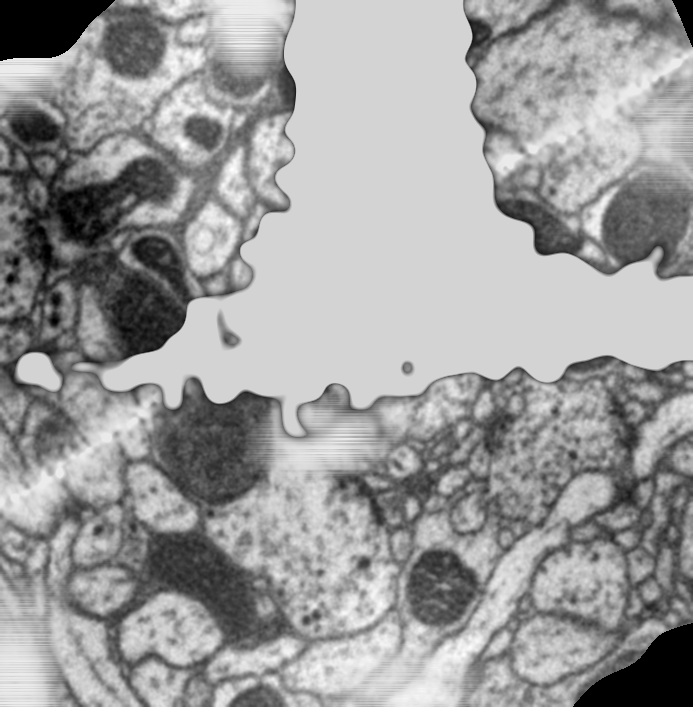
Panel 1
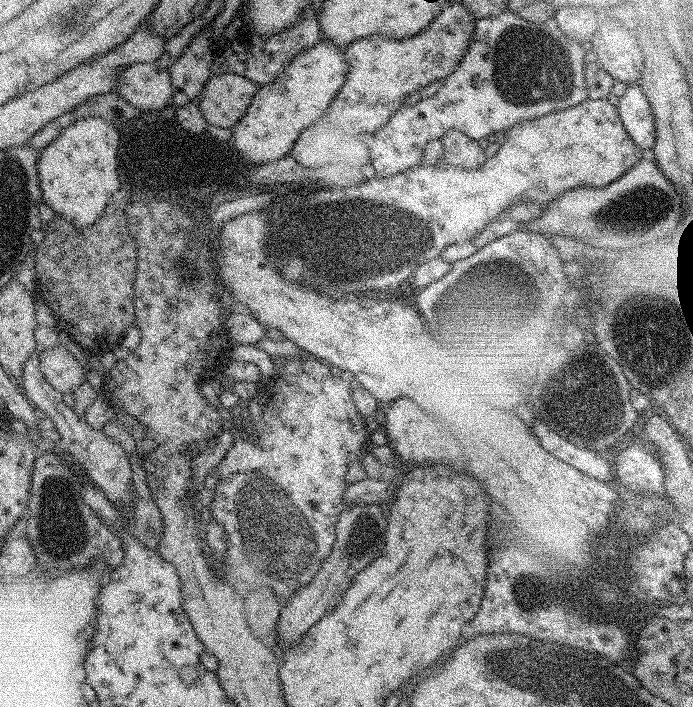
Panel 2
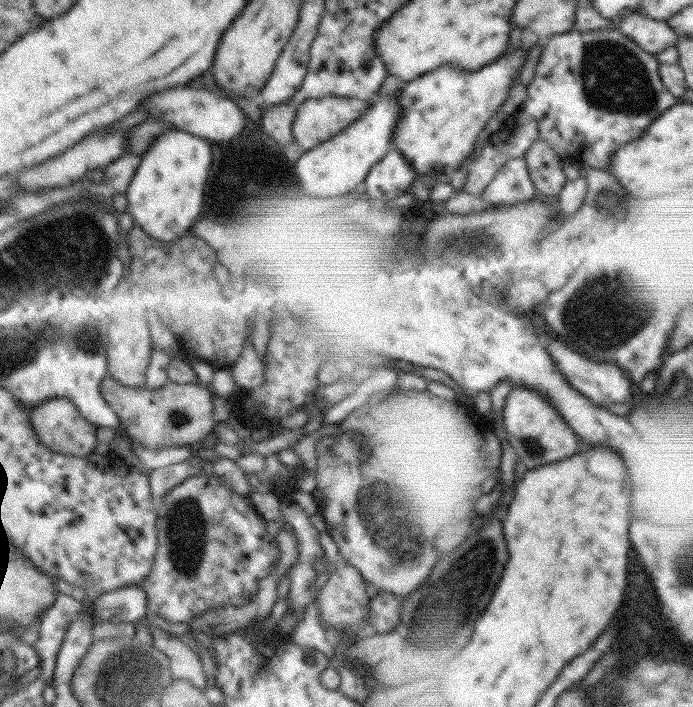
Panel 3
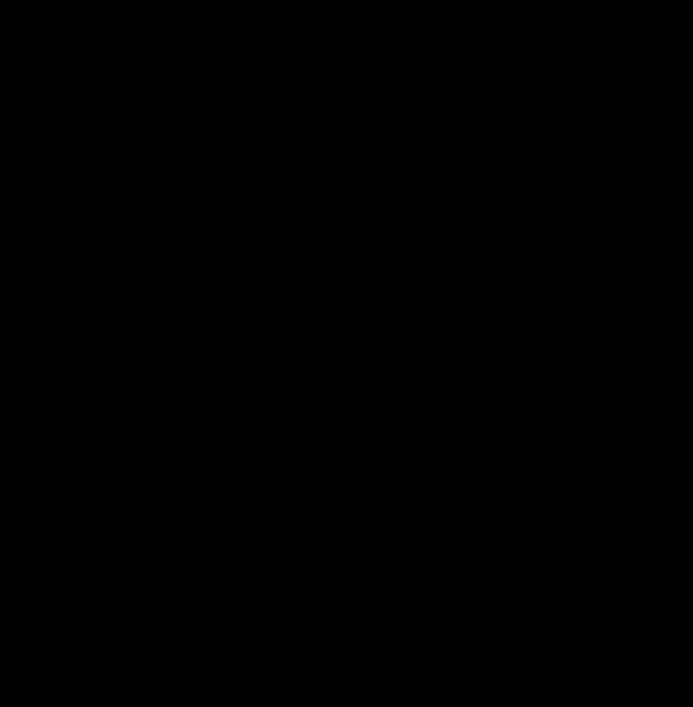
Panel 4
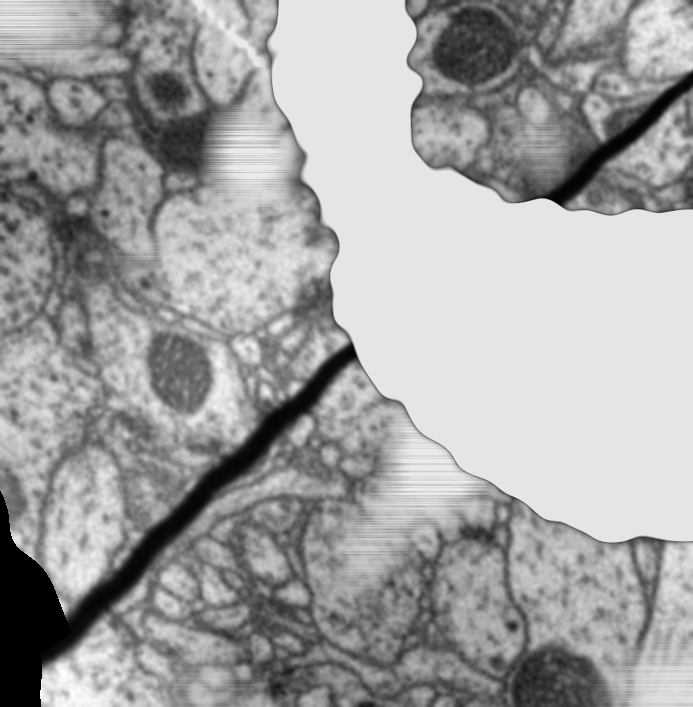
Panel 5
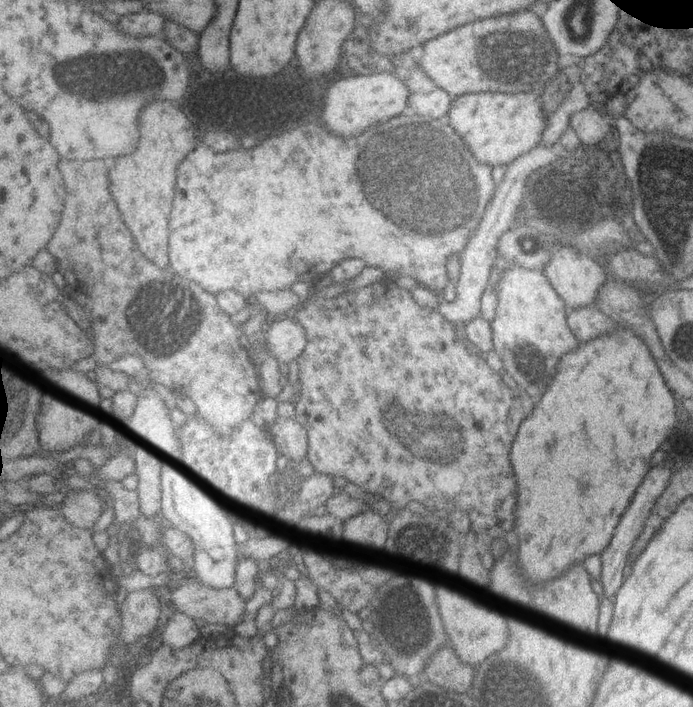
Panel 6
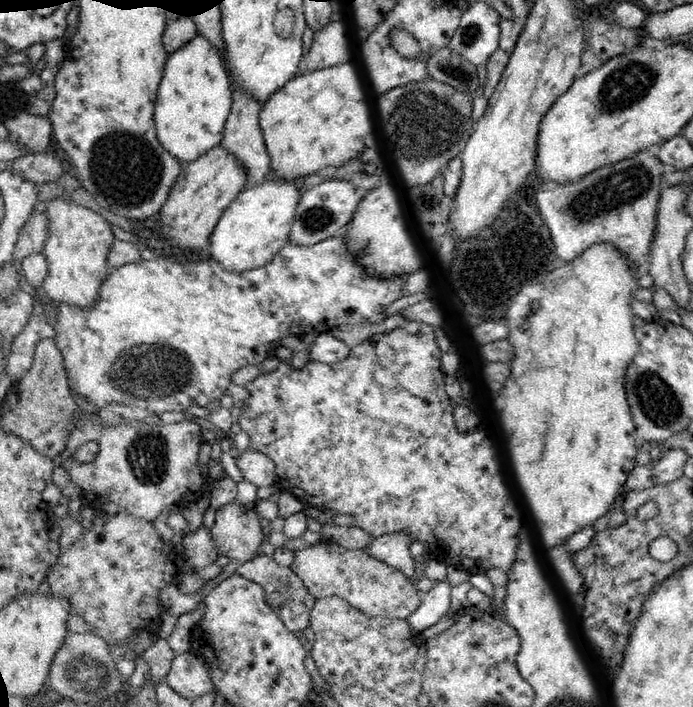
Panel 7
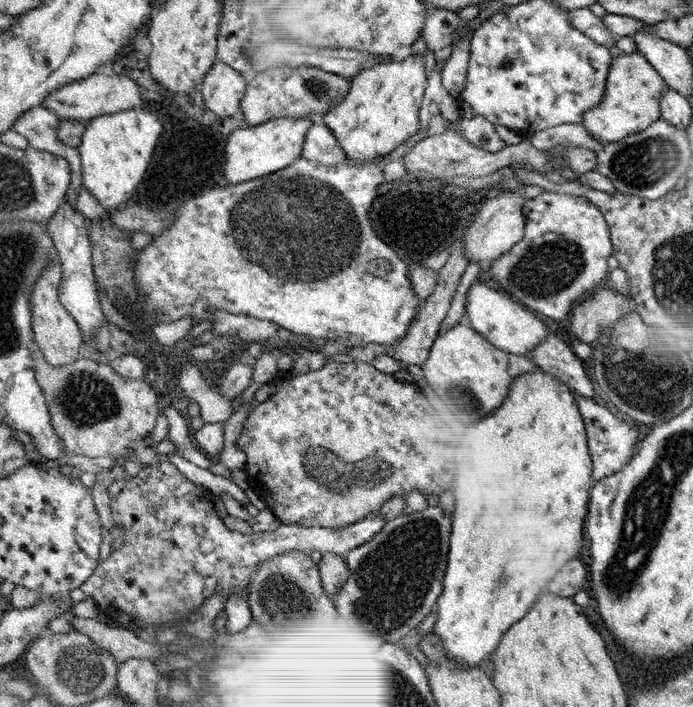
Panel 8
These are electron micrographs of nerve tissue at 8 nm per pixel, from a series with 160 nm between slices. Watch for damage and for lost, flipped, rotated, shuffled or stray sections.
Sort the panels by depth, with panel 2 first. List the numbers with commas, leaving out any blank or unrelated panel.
2, 3, 8, 1, 6, 5, 7

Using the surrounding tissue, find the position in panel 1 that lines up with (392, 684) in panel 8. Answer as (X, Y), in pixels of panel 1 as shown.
(625, 212)

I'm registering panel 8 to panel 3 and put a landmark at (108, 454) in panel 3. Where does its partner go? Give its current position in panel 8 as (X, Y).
(48, 446)

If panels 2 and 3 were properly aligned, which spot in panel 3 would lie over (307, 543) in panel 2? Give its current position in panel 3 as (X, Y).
(432, 558)

